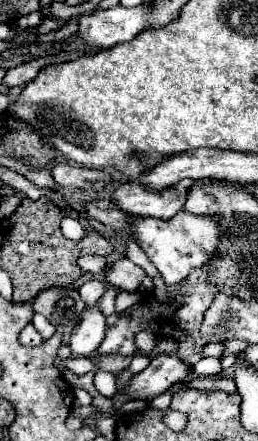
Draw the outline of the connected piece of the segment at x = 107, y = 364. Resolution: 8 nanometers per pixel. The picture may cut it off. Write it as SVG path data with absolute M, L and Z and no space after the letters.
M109 355L109 357L99 357L99 369L103 369L103 371L109 371L109 373L113 373L113 375L119 375L123 369L127 369L127 365L129 365L129 361L131 361L131 357L121 357L121 355Z

